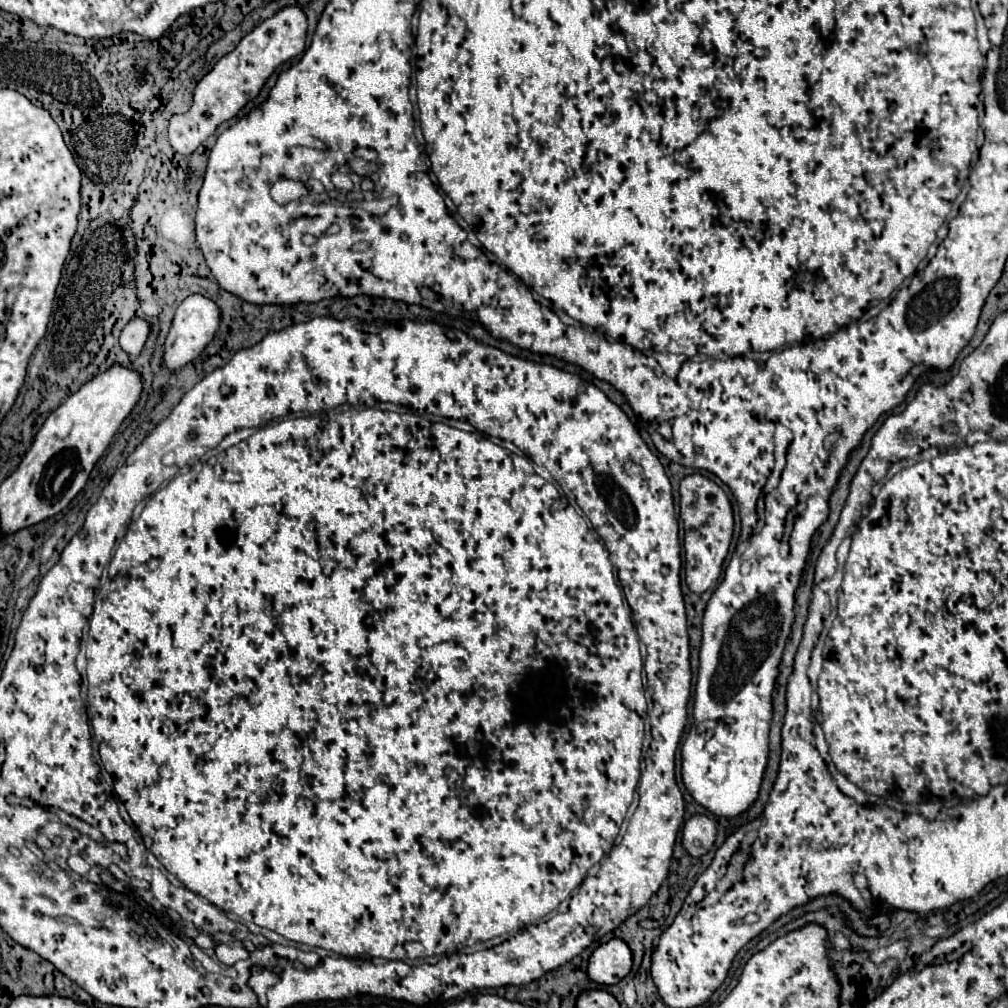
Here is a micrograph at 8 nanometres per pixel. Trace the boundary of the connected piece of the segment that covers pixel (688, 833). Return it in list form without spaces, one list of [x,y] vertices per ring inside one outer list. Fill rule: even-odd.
[[[694,815],[682,829],[682,841],[692,857],[708,853],[716,839],[716,823],[708,815]]]

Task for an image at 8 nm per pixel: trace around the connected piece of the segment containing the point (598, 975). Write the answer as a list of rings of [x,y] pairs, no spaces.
[[[610,939],[596,947],[588,961],[588,977],[600,985],[614,985],[628,975],[632,967],[630,947],[622,939]]]

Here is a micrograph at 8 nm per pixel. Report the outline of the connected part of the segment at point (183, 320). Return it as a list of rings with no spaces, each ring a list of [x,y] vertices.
[[[190,295],[188,299],[184,299],[176,309],[172,327],[170,327],[168,337],[166,337],[162,365],[166,369],[178,373],[184,365],[194,361],[204,351],[204,347],[212,341],[212,337],[214,337],[214,333],[218,329],[218,323],[220,323],[220,311],[218,311],[214,301],[210,301],[210,299],[202,297],[202,295]]]

